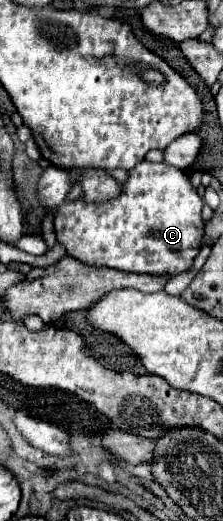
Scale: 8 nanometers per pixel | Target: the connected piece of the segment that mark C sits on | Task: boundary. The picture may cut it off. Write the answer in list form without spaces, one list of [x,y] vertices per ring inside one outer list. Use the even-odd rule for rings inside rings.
[[[142,161],[142,163],[138,163],[136,167],[132,167],[132,169],[128,171],[128,181],[122,185],[120,195],[114,197],[114,199],[102,201],[102,203],[88,203],[82,195],[80,195],[78,199],[74,199],[74,201],[68,201],[68,193],[70,193],[70,189],[72,189],[72,185],[74,185],[74,183],[70,181],[68,171],[58,169],[58,167],[54,167],[54,165],[50,165],[50,167],[42,173],[42,177],[38,179],[38,185],[36,185],[36,187],[38,187],[38,199],[40,199],[42,207],[44,207],[46,211],[50,211],[50,209],[54,211],[54,233],[56,233],[56,239],[58,239],[58,243],[66,249],[66,253],[68,253],[70,257],[82,261],[84,265],[92,265],[92,267],[108,267],[108,269],[118,269],[118,271],[128,271],[128,273],[144,273],[144,275],[170,275],[170,277],[174,277],[174,275],[188,273],[188,271],[194,267],[194,259],[196,259],[196,255],[200,253],[200,245],[202,245],[202,237],[204,237],[204,221],[202,221],[202,215],[200,215],[200,211],[202,211],[202,199],[200,199],[200,195],[196,193],[194,185],[192,185],[192,181],[190,181],[188,171],[176,169],[176,167],[166,165],[166,163]]]

